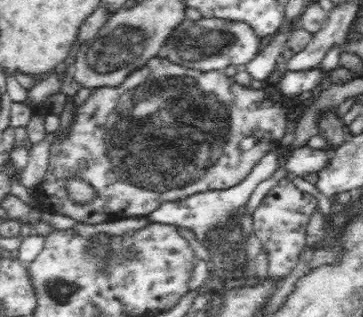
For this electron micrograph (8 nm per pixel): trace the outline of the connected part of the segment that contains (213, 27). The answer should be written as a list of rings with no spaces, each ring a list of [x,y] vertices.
[[[204,18],[184,19],[184,22],[170,34],[162,55],[174,63],[202,71],[223,71],[230,65],[244,65],[262,48],[262,37],[256,35],[254,27],[240,19]]]

